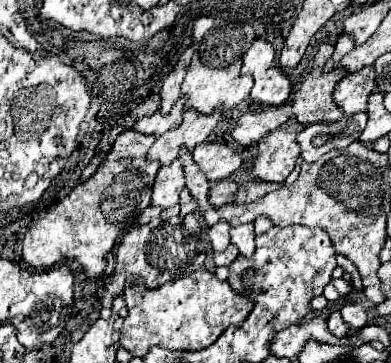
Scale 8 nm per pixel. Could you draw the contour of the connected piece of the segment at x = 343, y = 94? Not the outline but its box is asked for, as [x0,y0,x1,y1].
[334,67,374,113]

